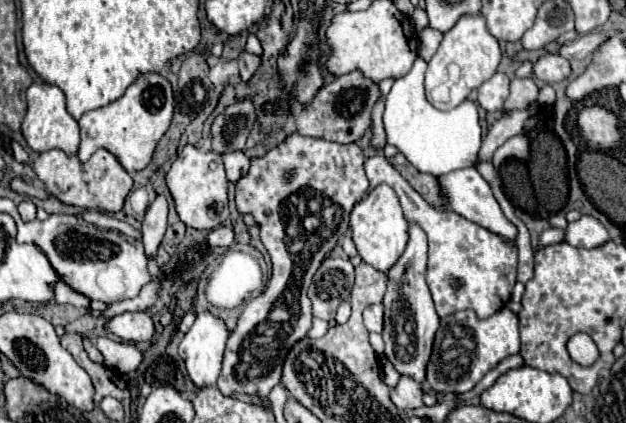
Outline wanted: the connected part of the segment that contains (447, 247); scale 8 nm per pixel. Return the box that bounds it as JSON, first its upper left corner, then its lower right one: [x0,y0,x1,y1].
[364,153,518,319]

